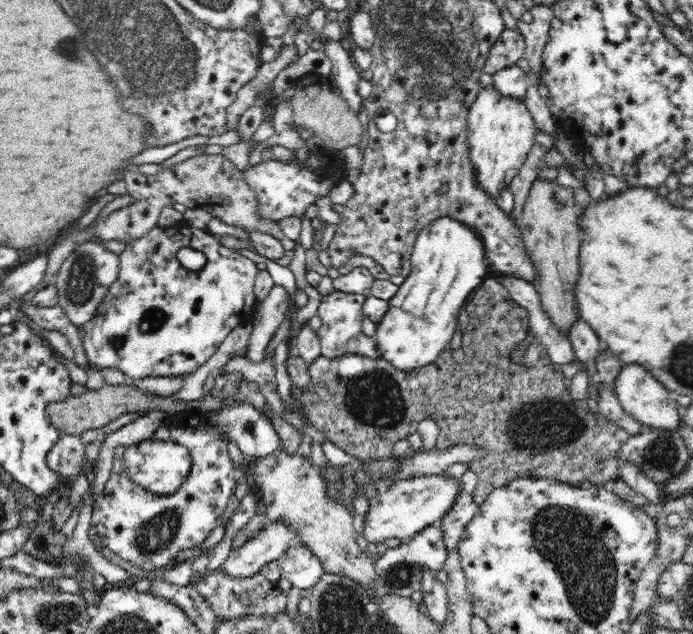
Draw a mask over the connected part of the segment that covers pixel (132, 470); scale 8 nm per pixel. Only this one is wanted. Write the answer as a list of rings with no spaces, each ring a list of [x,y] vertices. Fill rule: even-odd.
[[[146,439],[124,447],[123,464],[129,479],[142,489],[159,496],[171,496],[186,480],[192,466],[189,449],[174,441]]]

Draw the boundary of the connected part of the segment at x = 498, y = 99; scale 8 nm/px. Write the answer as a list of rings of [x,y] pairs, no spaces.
[[[494,84],[487,85],[476,95],[467,114],[467,137],[470,160],[476,169],[476,179],[486,191],[497,195],[500,187],[509,186],[518,169],[535,145],[538,132],[530,109],[522,99],[504,96]]]

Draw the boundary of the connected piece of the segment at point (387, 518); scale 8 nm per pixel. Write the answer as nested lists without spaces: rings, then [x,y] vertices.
[[[446,473],[408,479],[381,490],[370,500],[363,531],[367,541],[375,543],[387,538],[405,541],[413,537],[423,528],[437,524],[441,518],[444,518],[444,515],[452,510],[463,490],[460,477]]]

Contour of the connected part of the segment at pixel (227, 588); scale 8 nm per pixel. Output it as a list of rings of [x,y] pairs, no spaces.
[[[222,567],[211,570],[197,578],[195,587],[206,599],[217,618],[239,617],[242,615],[271,615],[286,609],[287,593],[278,586],[278,583],[268,580],[262,572],[255,575],[236,577],[232,576]]]

